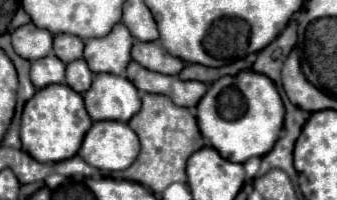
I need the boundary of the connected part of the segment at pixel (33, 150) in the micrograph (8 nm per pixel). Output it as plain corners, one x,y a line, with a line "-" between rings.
51,84
35,92
21,114
21,142
23,150
29,152
35,160
41,162
61,162
77,154
85,132
91,128
91,118
85,112
83,98
79,92
73,92
67,84

